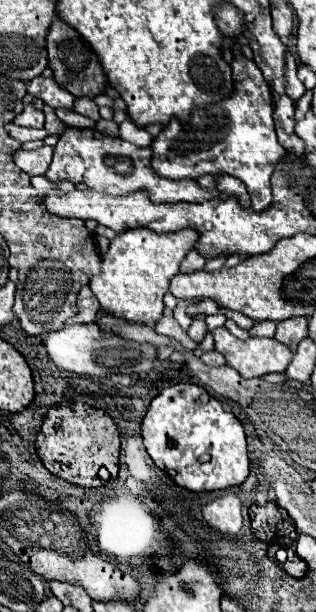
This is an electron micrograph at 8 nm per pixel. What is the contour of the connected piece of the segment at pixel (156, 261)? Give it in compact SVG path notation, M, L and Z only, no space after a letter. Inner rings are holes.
M131 228L111 240L103 256L101 272L91 278L91 290L103 310L135 324L155 324L163 314L163 296L169 290L169 280L179 272L179 264L193 250L199 232L183 228L179 232L157 234L149 228Z

